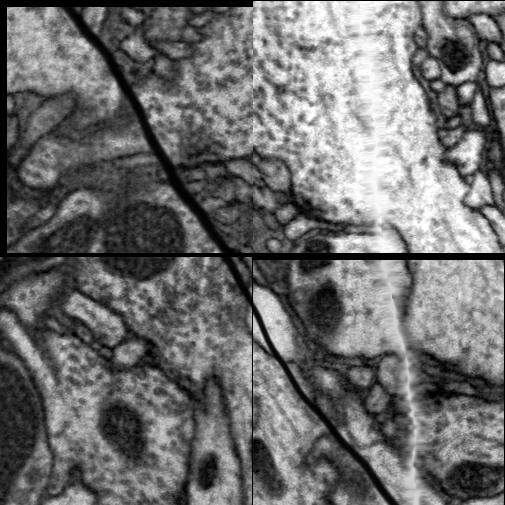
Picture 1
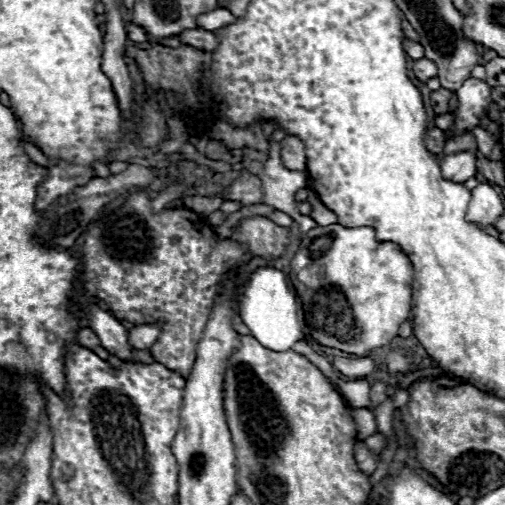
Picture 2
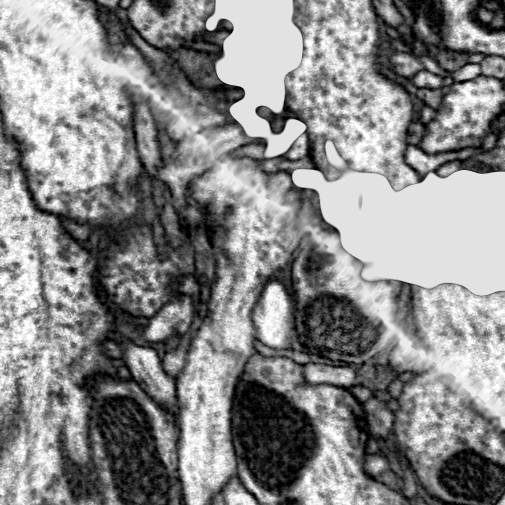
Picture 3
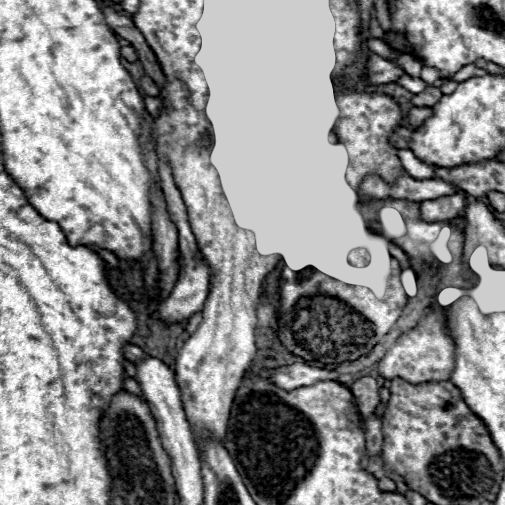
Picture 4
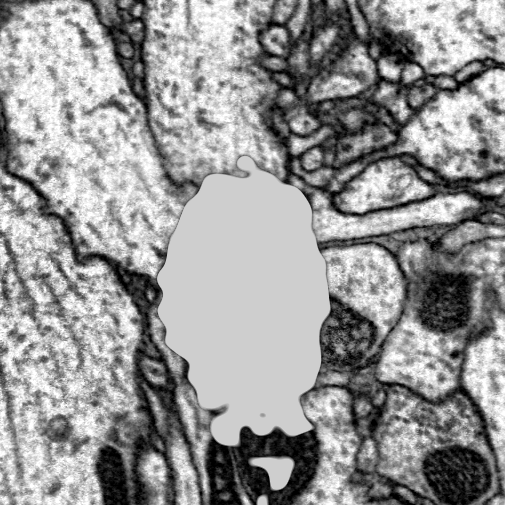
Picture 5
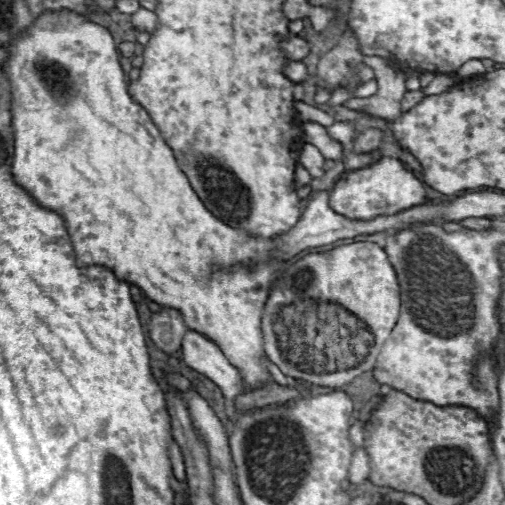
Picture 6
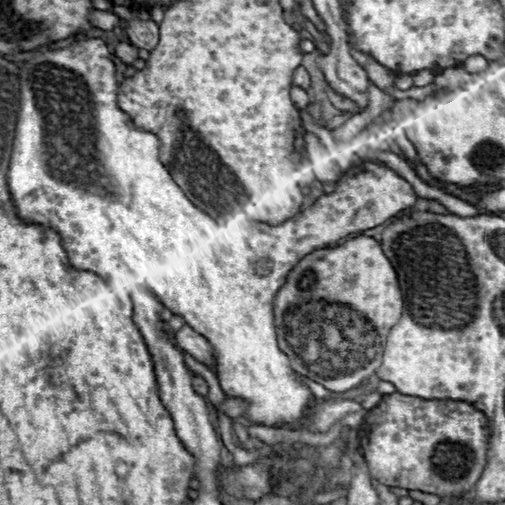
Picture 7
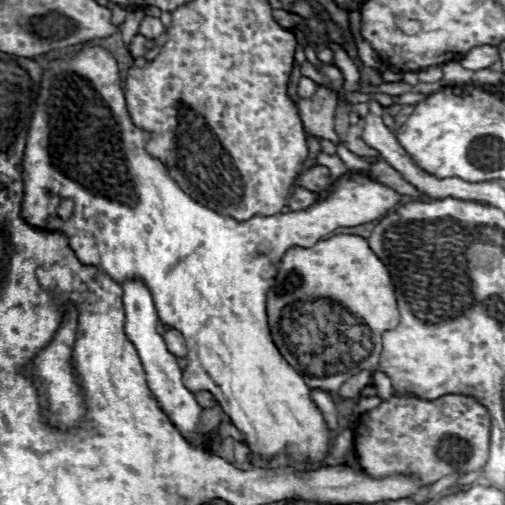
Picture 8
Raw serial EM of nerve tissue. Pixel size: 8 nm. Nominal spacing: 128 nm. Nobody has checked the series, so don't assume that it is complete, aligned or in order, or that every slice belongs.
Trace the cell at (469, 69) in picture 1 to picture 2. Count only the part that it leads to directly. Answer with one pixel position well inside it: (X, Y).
(427, 5)

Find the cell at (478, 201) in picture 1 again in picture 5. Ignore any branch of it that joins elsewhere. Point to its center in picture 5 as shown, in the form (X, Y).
(447, 297)

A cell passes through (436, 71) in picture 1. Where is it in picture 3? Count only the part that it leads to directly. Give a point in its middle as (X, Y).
(405, 64)

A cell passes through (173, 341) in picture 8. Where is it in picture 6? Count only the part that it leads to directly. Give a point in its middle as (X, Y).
(205, 356)

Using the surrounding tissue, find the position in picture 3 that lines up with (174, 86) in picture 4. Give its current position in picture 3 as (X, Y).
(168, 84)

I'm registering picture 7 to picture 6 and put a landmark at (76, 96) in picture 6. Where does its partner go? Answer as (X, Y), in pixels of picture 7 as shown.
(71, 99)

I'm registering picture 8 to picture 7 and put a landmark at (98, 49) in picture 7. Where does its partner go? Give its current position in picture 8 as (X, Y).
(102, 43)

